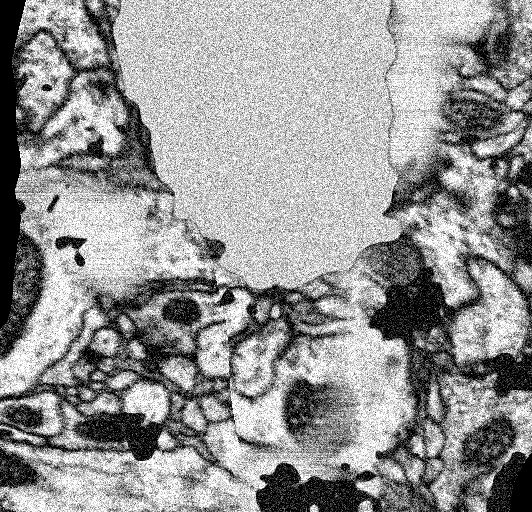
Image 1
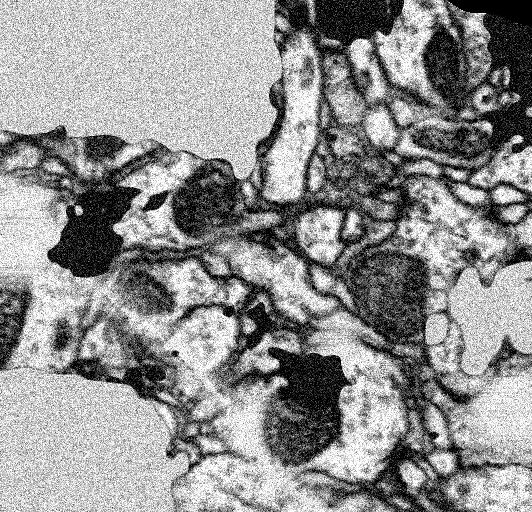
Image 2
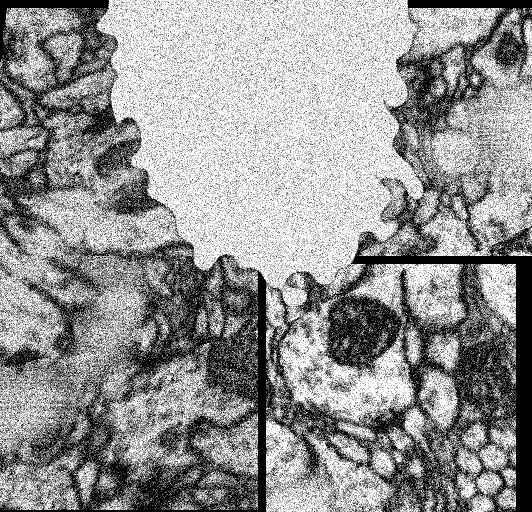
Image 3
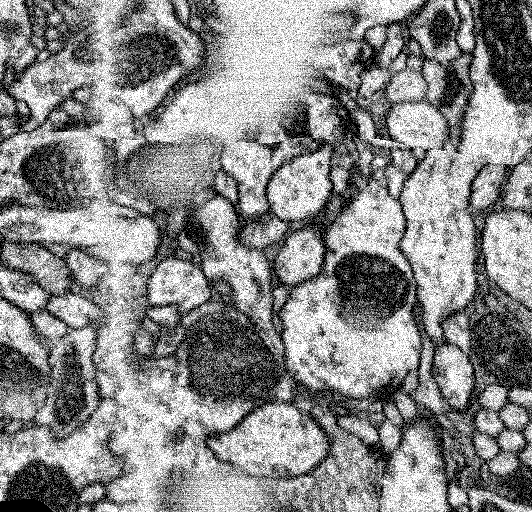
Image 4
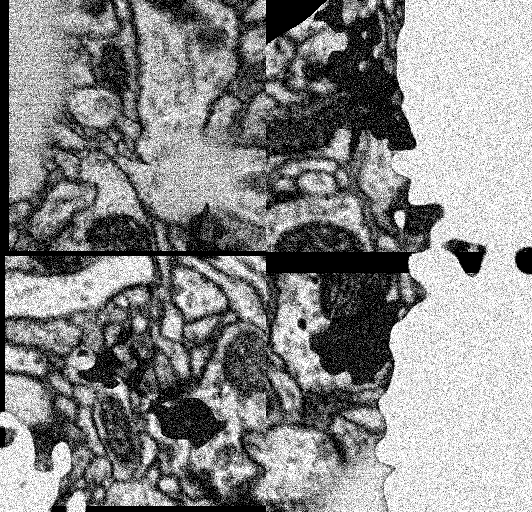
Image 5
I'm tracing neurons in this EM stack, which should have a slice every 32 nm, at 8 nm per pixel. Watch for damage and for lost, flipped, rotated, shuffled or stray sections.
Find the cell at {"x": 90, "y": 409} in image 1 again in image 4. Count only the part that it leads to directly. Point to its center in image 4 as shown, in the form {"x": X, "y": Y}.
{"x": 407, "y": 87}

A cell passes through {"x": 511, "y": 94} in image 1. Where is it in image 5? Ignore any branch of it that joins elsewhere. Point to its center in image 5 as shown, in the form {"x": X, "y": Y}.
{"x": 98, "y": 469}

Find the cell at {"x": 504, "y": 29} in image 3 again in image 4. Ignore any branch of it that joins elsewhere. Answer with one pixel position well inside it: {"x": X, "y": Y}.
{"x": 434, "y": 28}

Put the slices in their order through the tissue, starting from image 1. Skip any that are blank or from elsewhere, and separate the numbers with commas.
1, 5, 3, 2, 4

